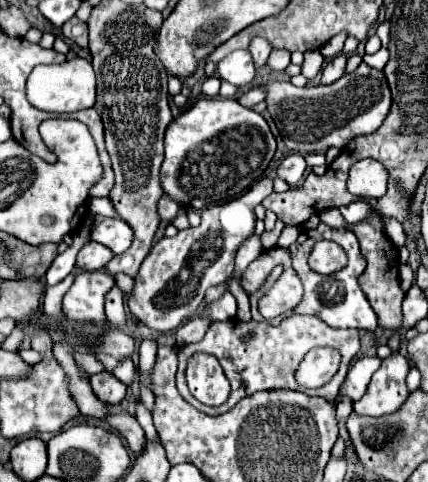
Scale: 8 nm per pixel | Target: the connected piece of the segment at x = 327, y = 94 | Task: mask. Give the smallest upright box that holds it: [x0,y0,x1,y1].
[267,62,391,154]

